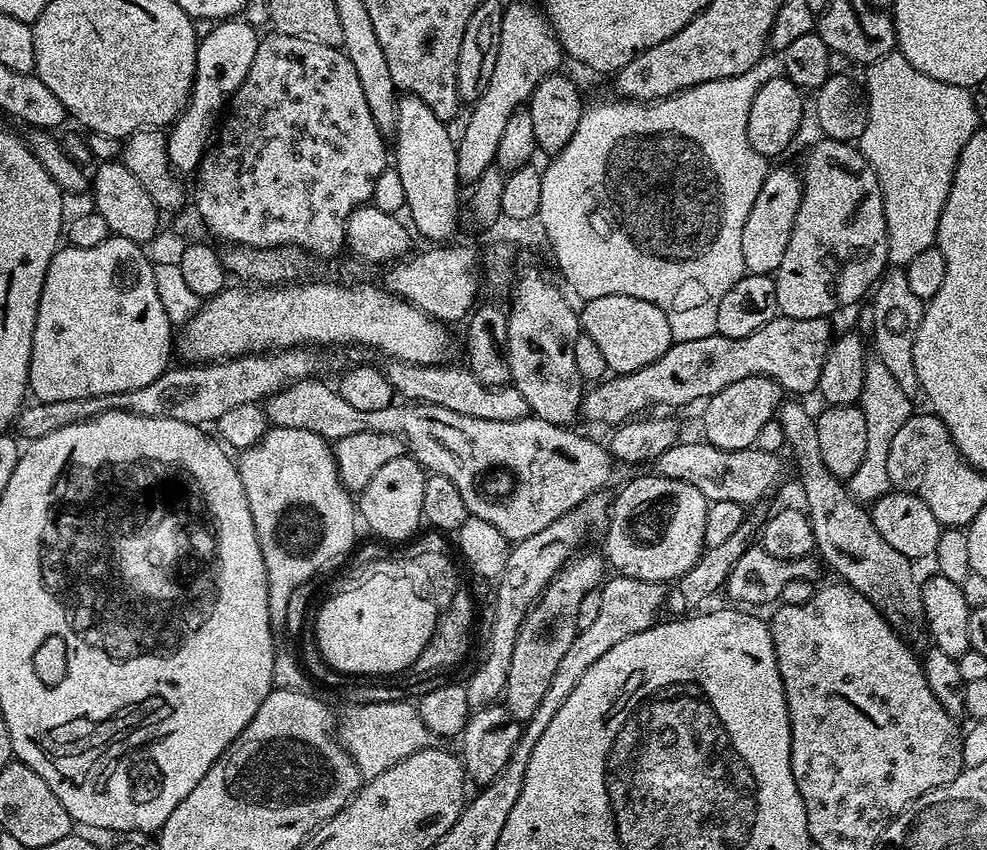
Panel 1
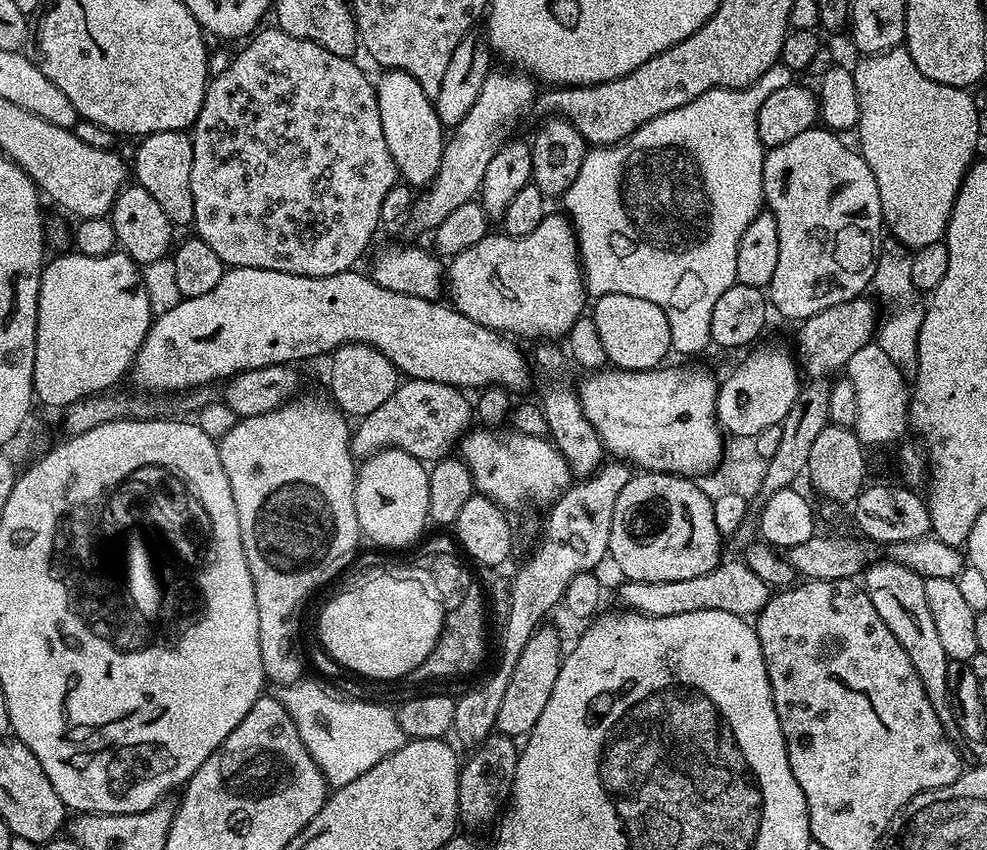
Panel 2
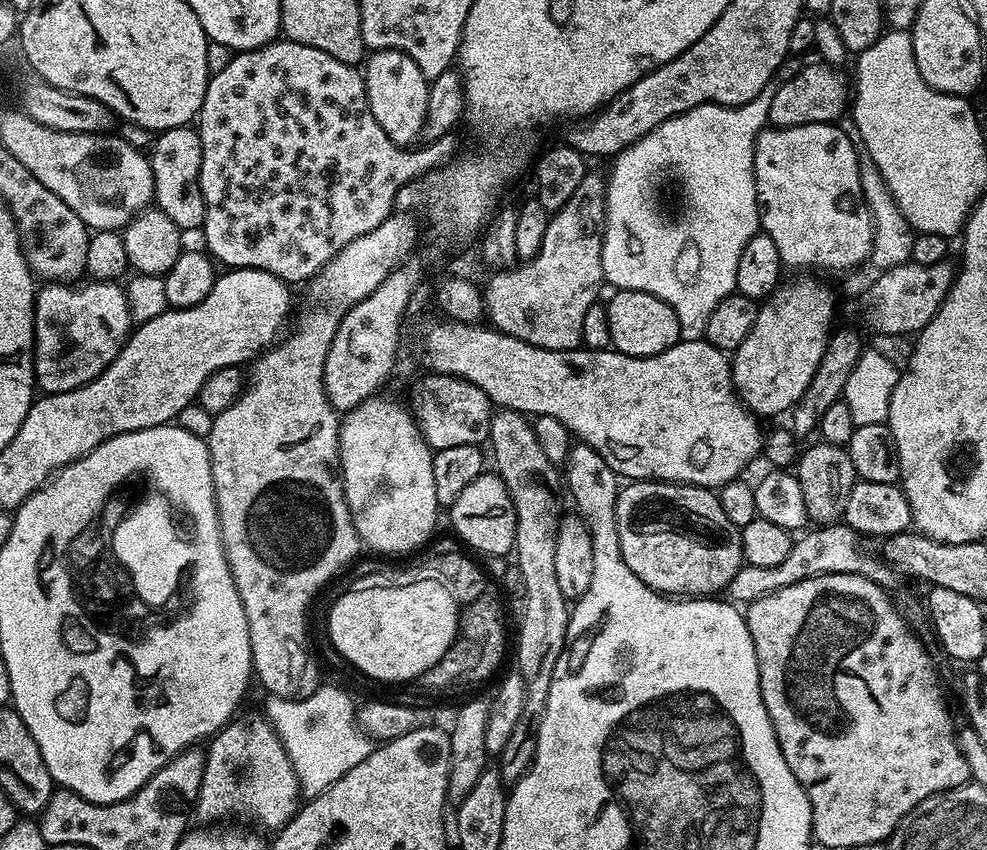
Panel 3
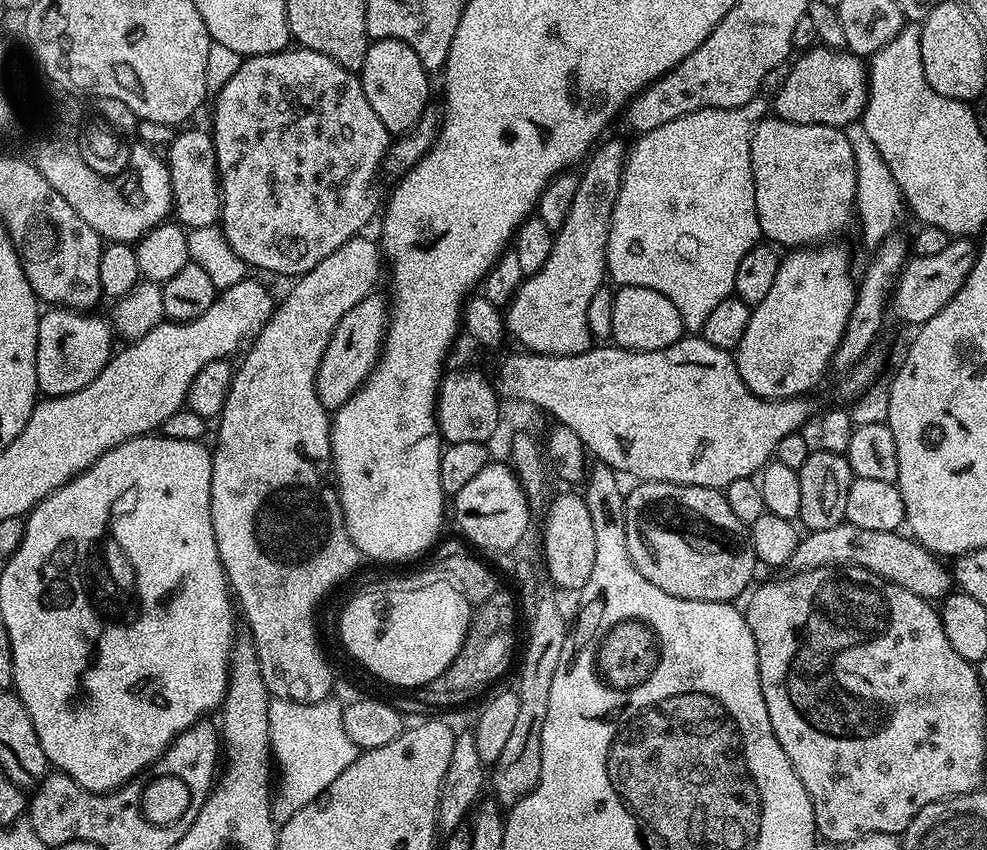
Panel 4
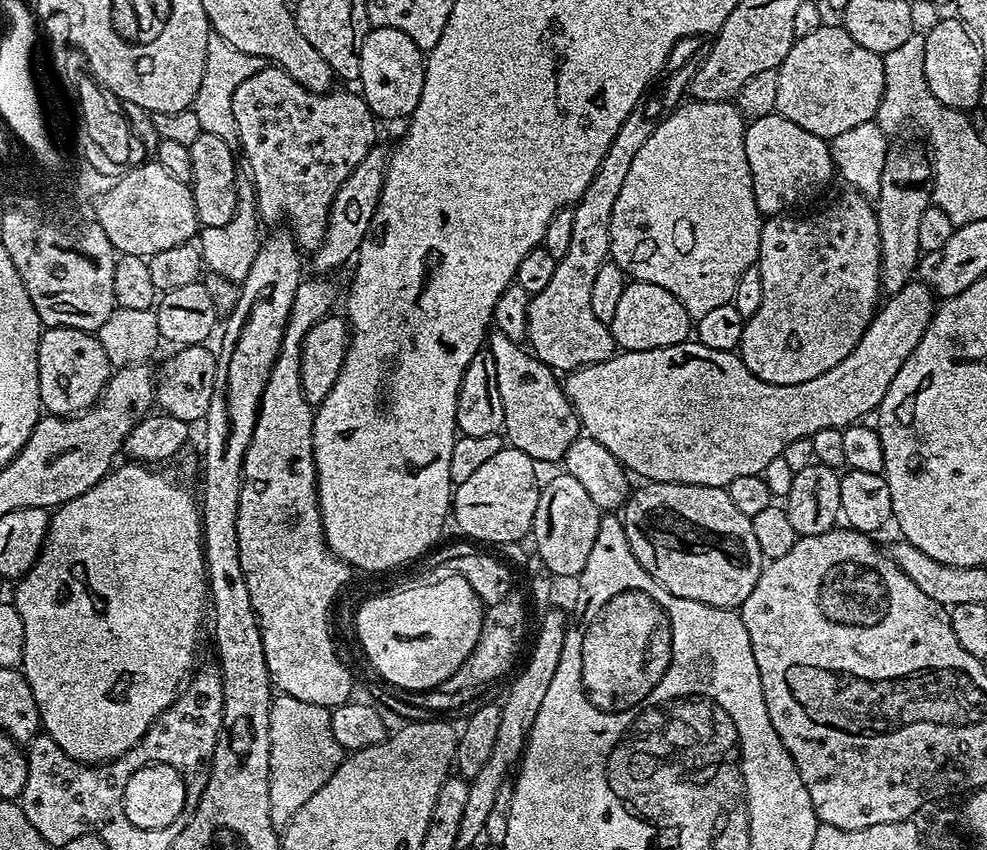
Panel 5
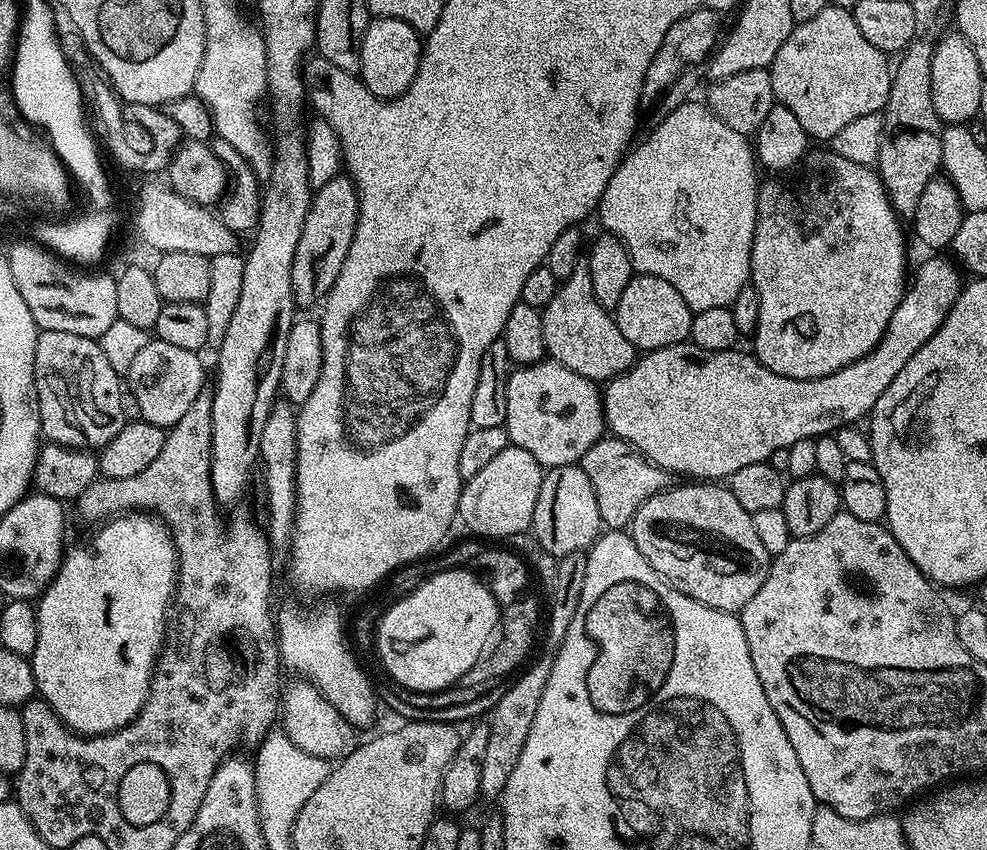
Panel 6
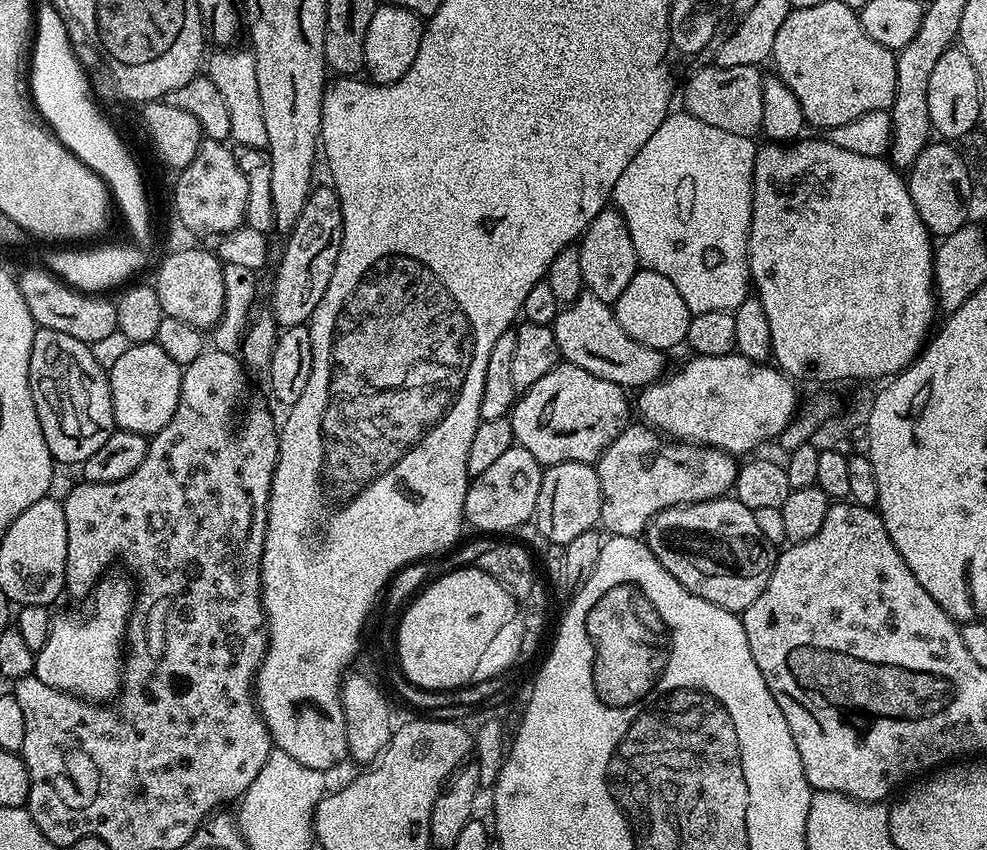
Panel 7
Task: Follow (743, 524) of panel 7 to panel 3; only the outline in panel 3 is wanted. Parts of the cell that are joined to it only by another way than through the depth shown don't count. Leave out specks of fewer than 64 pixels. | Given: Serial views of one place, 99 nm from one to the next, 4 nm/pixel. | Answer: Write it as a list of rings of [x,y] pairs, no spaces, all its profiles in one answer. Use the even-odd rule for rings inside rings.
[[[662,480],[625,483],[616,494],[616,521],[618,546],[626,566],[630,566],[630,570],[655,592],[671,594],[676,598],[706,598],[727,589],[730,578],[734,578],[744,564],[740,529],[730,522],[730,518],[726,518],[720,497],[711,488],[669,484]]]

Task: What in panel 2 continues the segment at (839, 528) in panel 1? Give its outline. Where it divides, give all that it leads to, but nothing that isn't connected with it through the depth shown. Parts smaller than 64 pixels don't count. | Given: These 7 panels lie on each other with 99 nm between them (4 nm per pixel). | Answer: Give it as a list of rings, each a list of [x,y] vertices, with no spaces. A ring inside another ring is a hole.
[[[887,558],[879,560],[869,564],[862,573],[864,593],[868,595],[870,602],[874,602],[878,618],[886,622],[886,630],[890,630],[890,634],[898,638],[898,646],[906,650],[906,658],[910,658],[910,666],[914,666],[914,674],[918,674],[922,690],[926,690],[926,698],[930,698],[930,706],[934,706],[934,714],[938,714],[938,722],[942,722],[942,730],[953,742],[959,741],[961,734],[958,722],[954,722],[954,710],[946,686],[949,658],[938,639],[938,630],[934,627],[930,606],[926,606],[925,579],[914,574],[914,570],[906,570],[906,566],[898,562]]]

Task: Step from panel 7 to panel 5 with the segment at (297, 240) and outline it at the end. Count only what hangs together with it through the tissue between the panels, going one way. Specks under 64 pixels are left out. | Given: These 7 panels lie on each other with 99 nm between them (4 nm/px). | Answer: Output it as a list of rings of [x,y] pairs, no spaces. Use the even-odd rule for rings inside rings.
[[[380,146],[372,147],[354,166],[350,178],[338,186],[334,200],[330,206],[328,225],[324,228],[324,237],[315,252],[311,253],[310,260],[317,268],[317,273],[328,274],[331,268],[340,268],[344,263],[351,261],[362,246],[362,238],[366,238],[366,230],[374,218],[374,210],[380,201],[382,186],[384,185],[384,169],[386,167],[386,152]]]

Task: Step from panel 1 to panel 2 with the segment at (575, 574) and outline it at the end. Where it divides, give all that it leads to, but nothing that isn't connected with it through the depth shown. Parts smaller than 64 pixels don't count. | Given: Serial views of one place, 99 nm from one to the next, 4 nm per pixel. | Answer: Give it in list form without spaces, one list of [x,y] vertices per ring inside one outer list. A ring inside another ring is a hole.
[[[537,627],[530,642],[526,642],[526,650],[518,654],[518,666],[514,666],[514,674],[510,674],[510,683],[506,686],[506,694],[496,719],[496,732],[501,736],[527,737],[534,730],[538,718],[542,718],[546,702],[550,702],[550,690],[554,690],[554,678],[558,678],[560,669],[562,648],[560,652],[559,634],[552,628],[544,627]]]

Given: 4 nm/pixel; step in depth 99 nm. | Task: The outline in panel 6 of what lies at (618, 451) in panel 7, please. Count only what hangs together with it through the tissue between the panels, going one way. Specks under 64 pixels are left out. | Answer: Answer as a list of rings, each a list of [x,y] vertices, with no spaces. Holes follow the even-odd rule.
[[[602,438],[586,450],[580,469],[590,478],[594,494],[598,498],[598,514],[601,525],[608,530],[624,530],[631,525],[632,515],[646,498],[669,487],[670,476],[658,465],[652,464],[641,452],[631,448],[625,440]]]

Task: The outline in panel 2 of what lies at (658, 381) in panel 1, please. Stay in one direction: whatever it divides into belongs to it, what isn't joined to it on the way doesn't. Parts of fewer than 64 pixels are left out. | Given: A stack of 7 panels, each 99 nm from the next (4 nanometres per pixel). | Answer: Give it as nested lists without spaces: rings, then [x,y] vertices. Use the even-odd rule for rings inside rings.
[[[857,298],[850,302],[842,302],[838,306],[830,306],[830,310],[822,310],[809,320],[803,321],[796,332],[796,352],[794,359],[803,375],[808,378],[828,378],[843,369],[854,358],[862,346],[873,343],[878,327],[877,305],[871,304],[868,298]]]

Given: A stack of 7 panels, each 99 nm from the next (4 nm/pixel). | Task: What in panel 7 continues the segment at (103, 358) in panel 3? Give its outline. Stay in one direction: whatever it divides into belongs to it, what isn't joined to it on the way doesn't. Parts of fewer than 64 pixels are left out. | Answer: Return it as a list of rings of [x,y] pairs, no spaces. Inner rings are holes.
[[[37,327],[30,350],[28,381],[34,398],[34,406],[38,410],[38,422],[46,438],[46,446],[57,465],[83,466],[86,458],[90,458],[90,454],[100,449],[102,442],[106,442],[106,438],[110,438],[110,434],[117,431],[108,373],[98,362],[98,358],[94,358],[91,347],[83,344],[78,338],[70,338],[70,334],[62,334],[58,330]]]

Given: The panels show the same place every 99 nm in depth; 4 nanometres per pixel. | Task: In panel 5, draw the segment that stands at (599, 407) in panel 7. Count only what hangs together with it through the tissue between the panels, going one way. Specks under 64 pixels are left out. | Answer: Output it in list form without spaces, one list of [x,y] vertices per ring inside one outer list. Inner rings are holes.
[[[489,331],[486,348],[494,354],[494,366],[498,369],[498,394],[502,394],[504,415],[502,432],[506,440],[508,435],[507,443],[541,465],[563,461],[570,442],[581,435],[582,429],[557,373],[527,347],[501,332]]]

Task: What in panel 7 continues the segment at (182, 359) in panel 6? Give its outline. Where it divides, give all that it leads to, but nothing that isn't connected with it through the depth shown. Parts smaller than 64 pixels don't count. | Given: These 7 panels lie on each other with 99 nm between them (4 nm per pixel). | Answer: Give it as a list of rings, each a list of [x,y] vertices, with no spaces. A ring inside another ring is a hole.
[[[153,342],[129,346],[126,354],[122,354],[122,358],[118,358],[118,362],[107,369],[107,373],[114,418],[119,431],[151,438],[158,430],[162,430],[162,426],[166,426],[166,422],[170,422],[170,418],[174,418],[184,374],[181,365],[176,364],[160,344]]]

